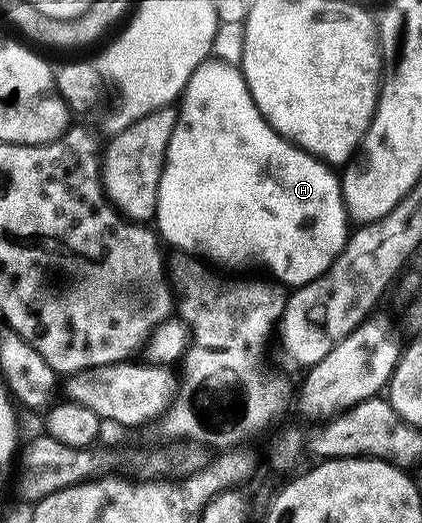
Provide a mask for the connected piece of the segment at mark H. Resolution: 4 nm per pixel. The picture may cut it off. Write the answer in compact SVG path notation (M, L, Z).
M217 59L203 61L201 67L191 75L190 81L186 84L186 89L182 92L177 110L176 127L172 131L172 139L168 143L166 162L160 175L158 202L154 212L156 222L158 221L156 229L161 240L167 246L175 245L176 248L182 249L178 251L183 254L205 259L211 266L221 267L226 271L234 271L230 269L267 269L271 273L267 274L275 282L286 287L306 285L309 281L324 276L332 267L334 260L340 255L340 251L346 246L352 232L352 225L346 212L346 204L342 198L342 183L339 174L327 162L321 161L319 157L314 157L305 149L294 144L293 141L287 141L285 137L281 137L266 122L266 116L256 107L241 68L237 66L228 65Z

